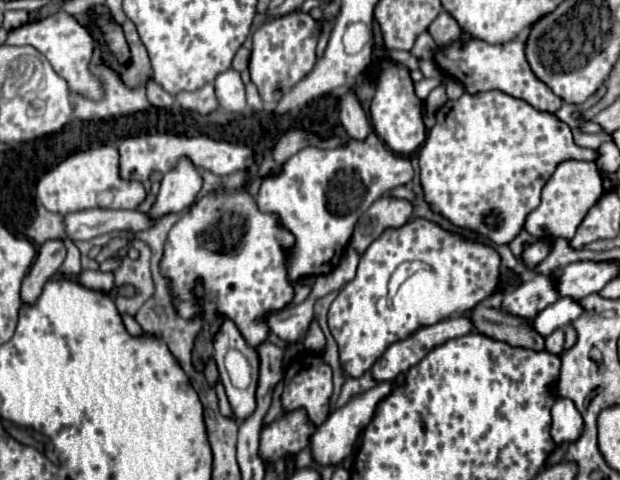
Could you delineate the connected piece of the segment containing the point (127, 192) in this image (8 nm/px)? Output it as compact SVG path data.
M102 144L86 149L86 151L72 153L62 163L58 163L54 169L44 173L36 185L36 199L48 211L54 211L60 215L82 211L82 209L94 209L96 201L98 201L98 207L102 207L100 197L104 193L114 195L110 209L136 209L146 197L142 183L120 179L118 149L111 144Z

